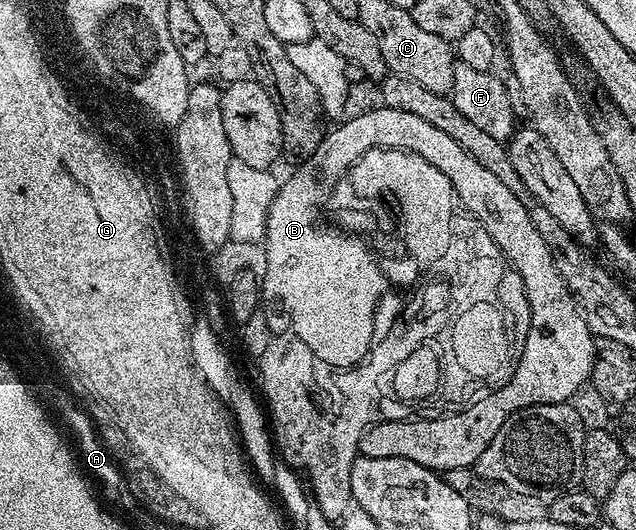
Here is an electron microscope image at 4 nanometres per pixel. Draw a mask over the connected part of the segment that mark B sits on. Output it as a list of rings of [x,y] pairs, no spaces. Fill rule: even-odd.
[[[385,107],[377,108],[378,109],[370,109],[367,113],[360,114],[359,117],[347,116],[345,120],[338,123],[343,123],[343,125],[338,125],[335,129],[333,126],[333,128],[327,132],[326,136],[322,138],[320,147],[316,147],[316,151],[312,156],[310,156],[307,161],[301,162],[301,164],[295,168],[298,170],[296,170],[287,181],[283,180],[281,184],[279,184],[278,193],[275,195],[275,198],[272,199],[271,206],[268,207],[266,219],[266,235],[264,238],[264,246],[266,245],[266,270],[261,270],[260,273],[260,284],[262,287],[260,317],[266,320],[266,325],[271,329],[269,331],[271,334],[277,335],[279,333],[291,333],[292,331],[296,331],[297,333],[302,333],[302,337],[306,337],[306,341],[310,341],[310,345],[314,345],[316,351],[324,351],[325,353],[337,353],[341,351],[347,359],[360,358],[361,348],[365,344],[365,340],[370,338],[370,313],[374,310],[374,297],[378,297],[378,293],[382,289],[382,277],[378,277],[378,269],[374,269],[374,261],[370,261],[370,257],[366,257],[366,249],[362,249],[362,245],[356,245],[354,236],[346,235],[346,238],[342,239],[341,235],[338,234],[341,232],[322,229],[322,225],[318,225],[318,209],[320,203],[324,203],[326,196],[333,193],[334,190],[338,188],[346,172],[351,169],[354,173],[354,181],[356,184],[371,188],[372,191],[378,193],[392,195],[392,199],[398,199],[398,203],[402,203],[404,209],[410,209],[410,211],[406,211],[406,213],[408,213],[410,217],[414,217],[414,221],[420,221],[420,225],[426,225],[426,229],[428,229],[428,231],[426,231],[426,235],[428,235],[426,239],[428,239],[428,241],[430,241],[430,235],[432,235],[432,229],[430,229],[430,227],[432,227],[432,225],[436,227],[438,221],[442,219],[442,245],[444,245],[446,233],[448,233],[448,225],[450,225],[450,223],[448,223],[450,193],[460,195],[460,199],[464,203],[466,210],[476,217],[482,226],[486,228],[488,235],[492,235],[496,247],[500,247],[500,251],[506,257],[508,264],[518,272],[518,280],[524,283],[524,291],[528,295],[528,307],[530,308],[530,330],[528,331],[526,342],[522,348],[522,356],[517,358],[515,365],[518,366],[515,367],[514,374],[510,377],[510,382],[508,382],[503,389],[495,388],[493,391],[490,391],[495,391],[495,393],[487,392],[485,395],[479,396],[477,400],[475,400],[479,400],[475,405],[470,403],[461,411],[447,412],[450,413],[447,417],[431,415],[425,419],[411,419],[409,421],[379,421],[377,425],[367,427],[362,433],[362,438],[358,444],[358,452],[361,456],[371,457],[372,459],[412,459],[412,463],[420,463],[420,467],[428,467],[435,471],[469,469],[477,466],[480,455],[484,455],[484,447],[488,447],[488,443],[492,443],[496,431],[500,431],[500,427],[505,423],[506,418],[509,417],[510,414],[517,413],[519,409],[527,409],[533,405],[560,405],[569,402],[571,400],[570,396],[572,396],[582,384],[585,386],[587,382],[589,382],[590,372],[594,366],[596,338],[594,334],[590,332],[590,328],[586,322],[586,316],[583,315],[581,309],[579,309],[577,303],[575,303],[574,296],[568,291],[568,287],[564,283],[564,279],[560,275],[560,271],[552,259],[552,251],[548,251],[548,243],[544,243],[543,237],[540,236],[540,231],[536,231],[536,223],[532,223],[532,219],[528,215],[524,203],[520,203],[520,199],[516,199],[516,195],[512,195],[512,191],[508,191],[508,187],[504,187],[504,183],[500,183],[500,179],[496,179],[496,175],[492,175],[492,171],[488,171],[488,167],[482,166],[481,163],[476,163],[476,159],[472,159],[472,155],[468,155],[468,151],[464,151],[464,147],[460,147],[460,143],[456,143],[456,139],[451,139],[449,135],[444,135],[444,131],[440,131],[440,127],[432,127],[432,123],[420,119],[420,115],[412,115],[409,111],[400,111],[399,109],[388,109]],[[418,215],[428,215],[428,219],[424,221],[424,219],[420,219]]]

